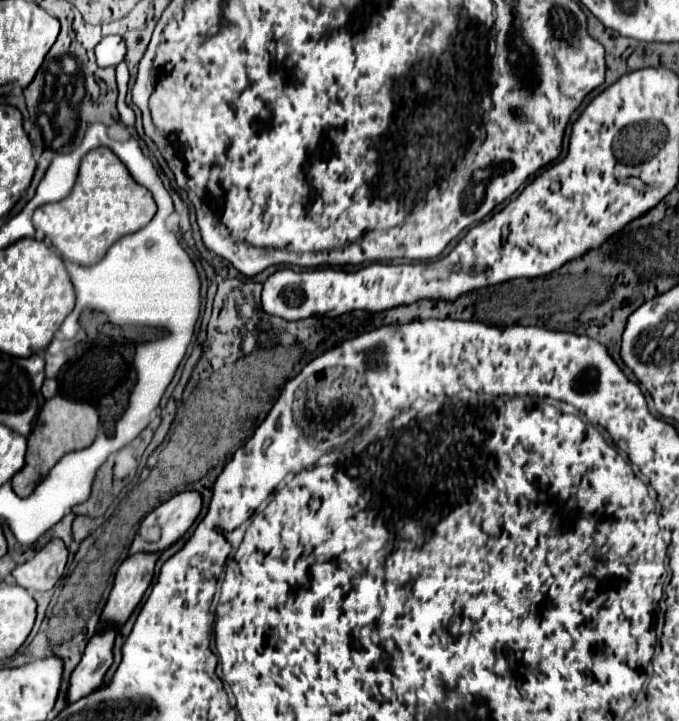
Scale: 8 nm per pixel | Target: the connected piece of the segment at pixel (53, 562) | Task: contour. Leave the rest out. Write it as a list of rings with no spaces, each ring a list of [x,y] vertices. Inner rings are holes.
[[[62,539],[46,543],[34,559],[18,565],[12,571],[14,581],[28,591],[50,591],[64,575],[68,563],[68,549]]]

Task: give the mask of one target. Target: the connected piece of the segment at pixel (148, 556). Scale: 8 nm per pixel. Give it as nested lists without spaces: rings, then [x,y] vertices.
[[[136,553],[130,555],[118,569],[112,593],[106,601],[102,623],[124,625],[134,607],[140,603],[142,595],[146,593],[152,577],[154,565],[160,557],[158,553]]]

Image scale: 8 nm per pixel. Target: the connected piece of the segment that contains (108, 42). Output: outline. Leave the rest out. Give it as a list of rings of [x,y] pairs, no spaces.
[[[110,35],[110,37],[104,37],[98,45],[96,45],[96,59],[98,59],[98,65],[100,67],[116,67],[122,59],[124,59],[124,53],[126,53],[126,45],[124,45],[124,39],[118,37],[118,35]]]

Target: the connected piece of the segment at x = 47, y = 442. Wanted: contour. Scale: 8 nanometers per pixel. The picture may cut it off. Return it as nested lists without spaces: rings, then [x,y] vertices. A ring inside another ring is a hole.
[[[54,395],[52,399],[48,399],[44,403],[44,407],[40,409],[36,429],[26,437],[28,439],[26,463],[10,481],[14,493],[18,497],[28,497],[36,489],[36,485],[42,481],[42,477],[46,477],[50,467],[54,467],[62,455],[66,455],[74,449],[84,449],[86,445],[90,445],[94,441],[98,423],[100,423],[98,411],[92,405],[70,401],[70,399],[64,399],[62,395]]]

